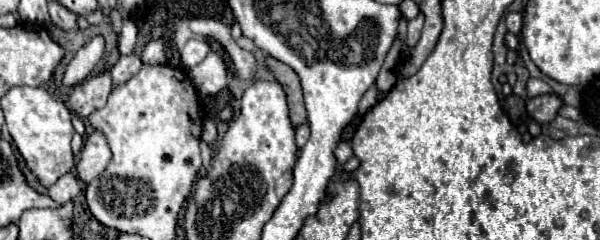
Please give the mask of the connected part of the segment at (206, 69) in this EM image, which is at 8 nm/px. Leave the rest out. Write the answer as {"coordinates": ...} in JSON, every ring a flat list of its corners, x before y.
{"coordinates":[[210,52,196,68,188,72,188,78,200,96,216,94,226,86,226,64,216,52]]}

